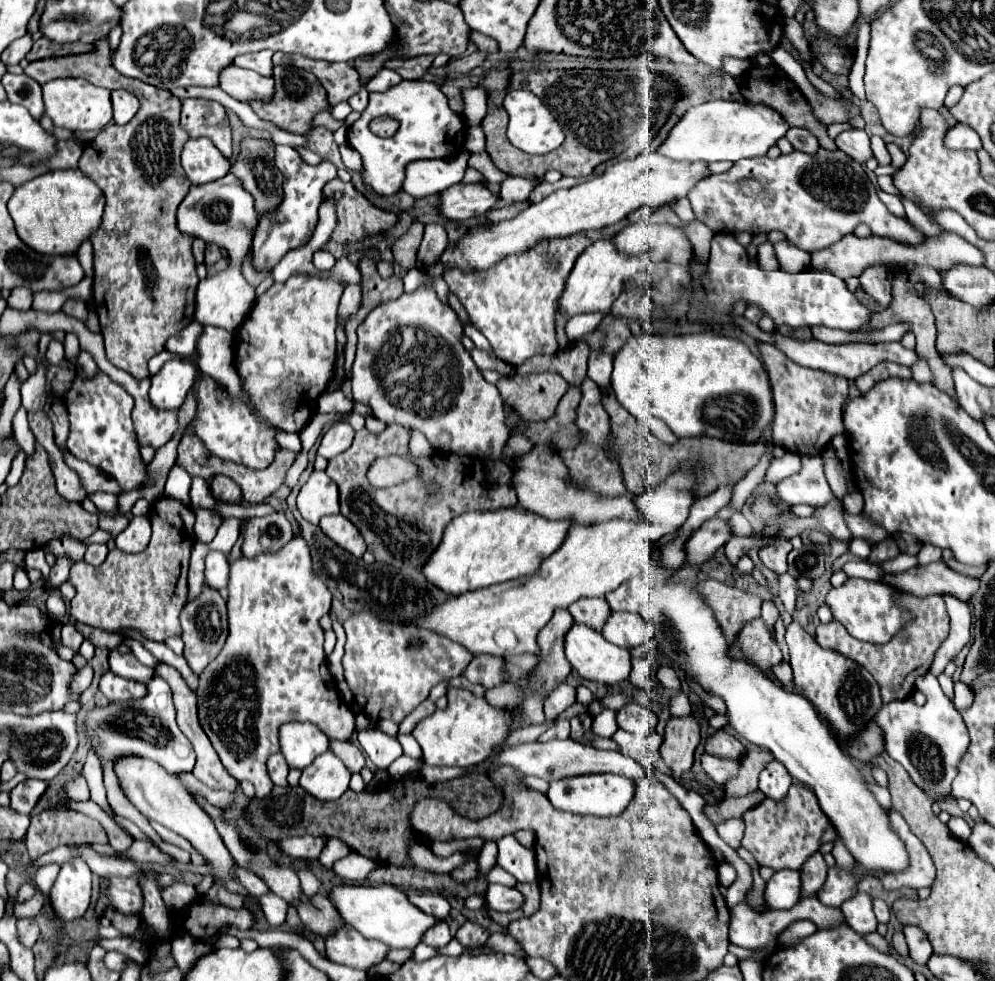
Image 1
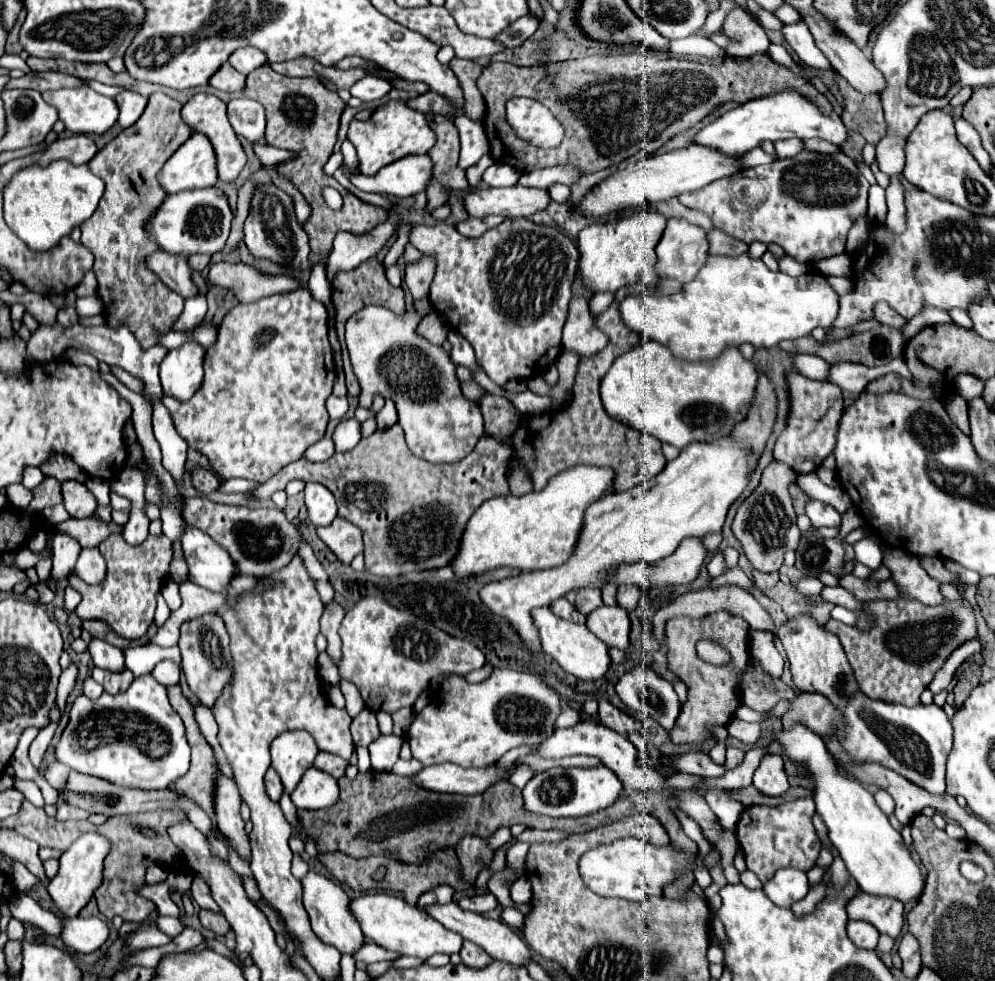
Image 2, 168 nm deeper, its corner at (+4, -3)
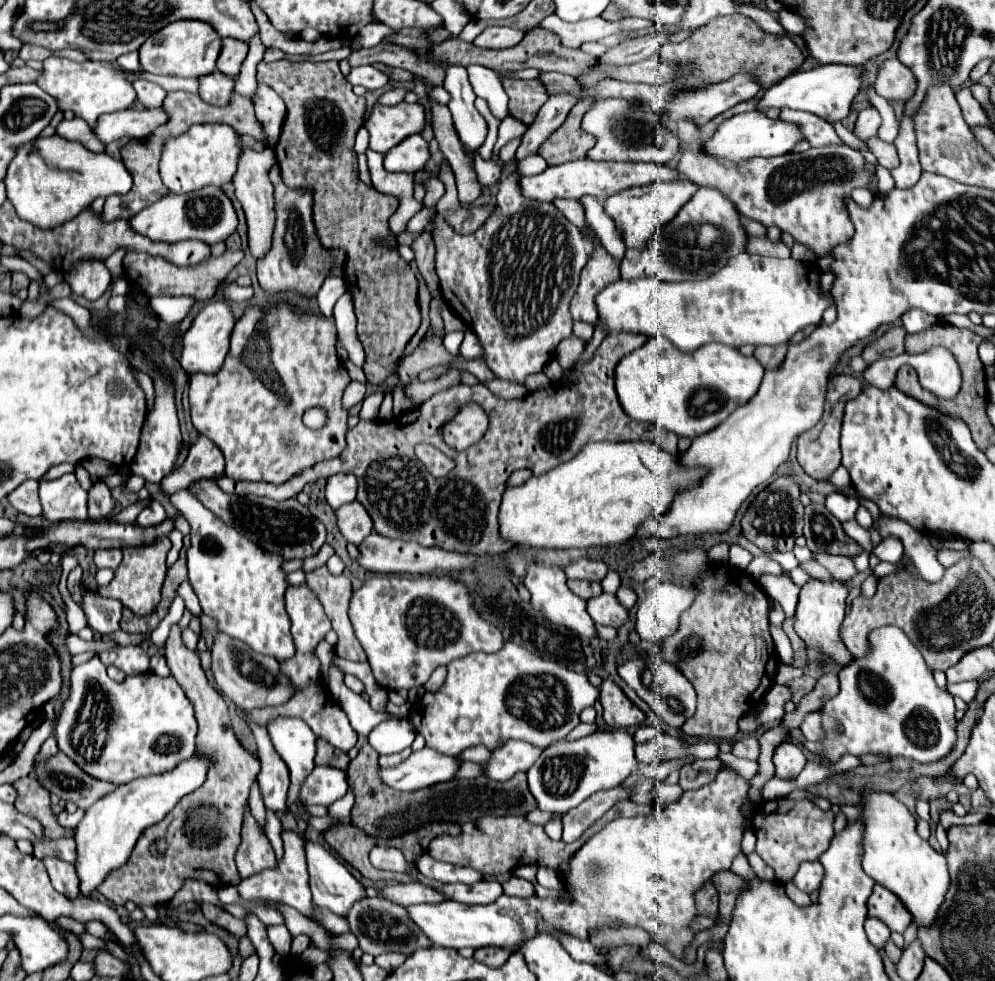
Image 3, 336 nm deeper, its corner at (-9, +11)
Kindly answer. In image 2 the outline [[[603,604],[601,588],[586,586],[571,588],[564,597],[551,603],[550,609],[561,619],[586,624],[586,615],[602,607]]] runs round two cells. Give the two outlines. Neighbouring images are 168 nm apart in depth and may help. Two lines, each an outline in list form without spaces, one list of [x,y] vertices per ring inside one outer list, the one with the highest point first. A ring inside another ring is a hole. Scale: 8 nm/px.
[[[591,586],[571,588],[571,591],[565,593],[564,599],[567,599],[571,606],[583,615],[589,615],[591,611],[595,611],[604,604],[601,588]]]
[[[561,597],[559,599],[555,599],[554,603],[550,605],[551,611],[561,617],[561,619],[566,619],[566,621],[574,621],[579,624],[586,624],[586,615],[583,615],[580,611],[577,611],[575,607],[571,606],[571,603]]]

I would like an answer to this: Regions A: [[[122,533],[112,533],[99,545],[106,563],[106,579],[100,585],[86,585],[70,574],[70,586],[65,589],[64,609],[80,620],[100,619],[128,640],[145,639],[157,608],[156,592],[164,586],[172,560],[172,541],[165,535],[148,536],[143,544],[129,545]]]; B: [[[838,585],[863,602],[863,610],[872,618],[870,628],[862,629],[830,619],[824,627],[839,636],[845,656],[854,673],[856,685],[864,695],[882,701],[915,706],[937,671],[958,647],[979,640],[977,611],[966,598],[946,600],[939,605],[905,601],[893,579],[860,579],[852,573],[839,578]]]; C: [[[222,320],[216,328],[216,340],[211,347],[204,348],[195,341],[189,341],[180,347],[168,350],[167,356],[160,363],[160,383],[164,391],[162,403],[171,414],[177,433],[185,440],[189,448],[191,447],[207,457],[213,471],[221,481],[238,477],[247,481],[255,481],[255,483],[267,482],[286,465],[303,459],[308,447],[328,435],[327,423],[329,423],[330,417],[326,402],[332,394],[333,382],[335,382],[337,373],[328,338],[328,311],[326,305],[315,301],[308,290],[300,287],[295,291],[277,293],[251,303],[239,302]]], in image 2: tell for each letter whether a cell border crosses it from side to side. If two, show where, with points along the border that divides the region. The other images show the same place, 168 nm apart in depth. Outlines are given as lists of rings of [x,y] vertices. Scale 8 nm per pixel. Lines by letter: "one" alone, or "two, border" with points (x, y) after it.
A: two, border (70, 586), (75, 588), (81, 596), (73, 613)
B: two, border (899, 597), (880, 599), (862, 601)
C: two, border (206, 348), (203, 360), (203, 379), (195, 392), (187, 400), (168, 395), (164, 396)

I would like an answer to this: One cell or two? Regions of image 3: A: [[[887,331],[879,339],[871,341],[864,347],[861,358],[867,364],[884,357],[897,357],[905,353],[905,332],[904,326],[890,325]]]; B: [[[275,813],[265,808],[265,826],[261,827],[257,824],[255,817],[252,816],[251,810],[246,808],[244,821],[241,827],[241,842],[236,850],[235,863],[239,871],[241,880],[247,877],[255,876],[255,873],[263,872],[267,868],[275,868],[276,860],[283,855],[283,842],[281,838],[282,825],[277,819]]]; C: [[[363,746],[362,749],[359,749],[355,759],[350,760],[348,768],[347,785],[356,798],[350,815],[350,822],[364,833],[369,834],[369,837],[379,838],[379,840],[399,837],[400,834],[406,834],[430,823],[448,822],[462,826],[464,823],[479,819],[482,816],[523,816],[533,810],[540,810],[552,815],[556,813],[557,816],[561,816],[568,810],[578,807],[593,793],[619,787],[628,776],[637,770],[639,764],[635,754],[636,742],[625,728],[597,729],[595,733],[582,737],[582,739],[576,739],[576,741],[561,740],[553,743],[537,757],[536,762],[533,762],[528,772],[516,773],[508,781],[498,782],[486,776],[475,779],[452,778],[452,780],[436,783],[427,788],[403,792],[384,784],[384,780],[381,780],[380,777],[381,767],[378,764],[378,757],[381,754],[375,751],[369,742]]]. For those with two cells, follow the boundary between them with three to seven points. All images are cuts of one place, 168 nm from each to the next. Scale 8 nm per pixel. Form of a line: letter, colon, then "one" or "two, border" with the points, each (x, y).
A: one
B: two, border (264, 827), (265, 835), (277, 858)
C: two, border (527, 772), (526, 784), (537, 809)

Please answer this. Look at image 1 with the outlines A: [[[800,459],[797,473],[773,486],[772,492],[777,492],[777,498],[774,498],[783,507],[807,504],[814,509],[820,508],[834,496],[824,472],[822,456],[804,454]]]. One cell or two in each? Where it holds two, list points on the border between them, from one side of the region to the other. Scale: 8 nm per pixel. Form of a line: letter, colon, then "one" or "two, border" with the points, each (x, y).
A: one

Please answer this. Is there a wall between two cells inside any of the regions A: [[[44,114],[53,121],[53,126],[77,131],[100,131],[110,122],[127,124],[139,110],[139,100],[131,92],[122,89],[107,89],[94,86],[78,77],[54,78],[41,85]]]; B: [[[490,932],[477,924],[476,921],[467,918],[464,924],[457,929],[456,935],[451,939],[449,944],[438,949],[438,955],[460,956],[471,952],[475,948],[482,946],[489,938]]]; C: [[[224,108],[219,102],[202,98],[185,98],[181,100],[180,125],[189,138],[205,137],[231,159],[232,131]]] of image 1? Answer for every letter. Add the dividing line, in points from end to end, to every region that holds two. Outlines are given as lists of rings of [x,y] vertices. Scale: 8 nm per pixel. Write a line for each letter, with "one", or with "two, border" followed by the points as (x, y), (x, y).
A: two, border (111, 90), (109, 92), (111, 121)
B: two, border (453, 937), (464, 945), (476, 947)
C: one

